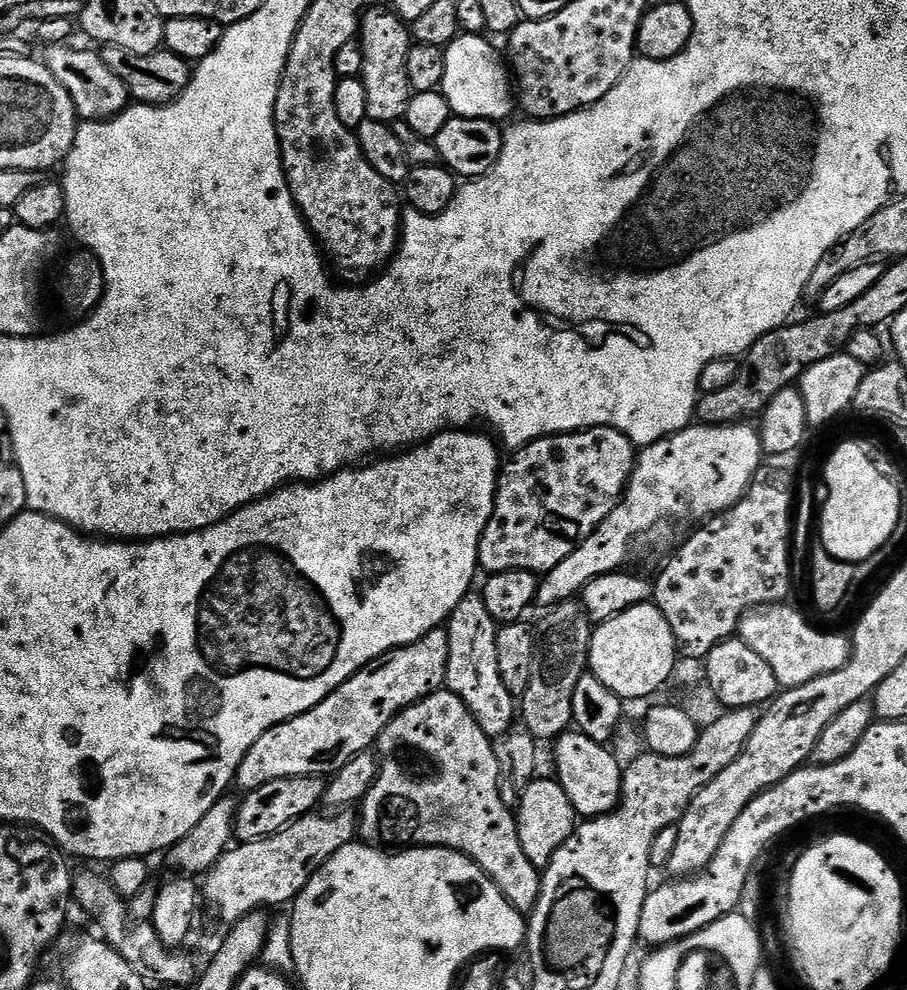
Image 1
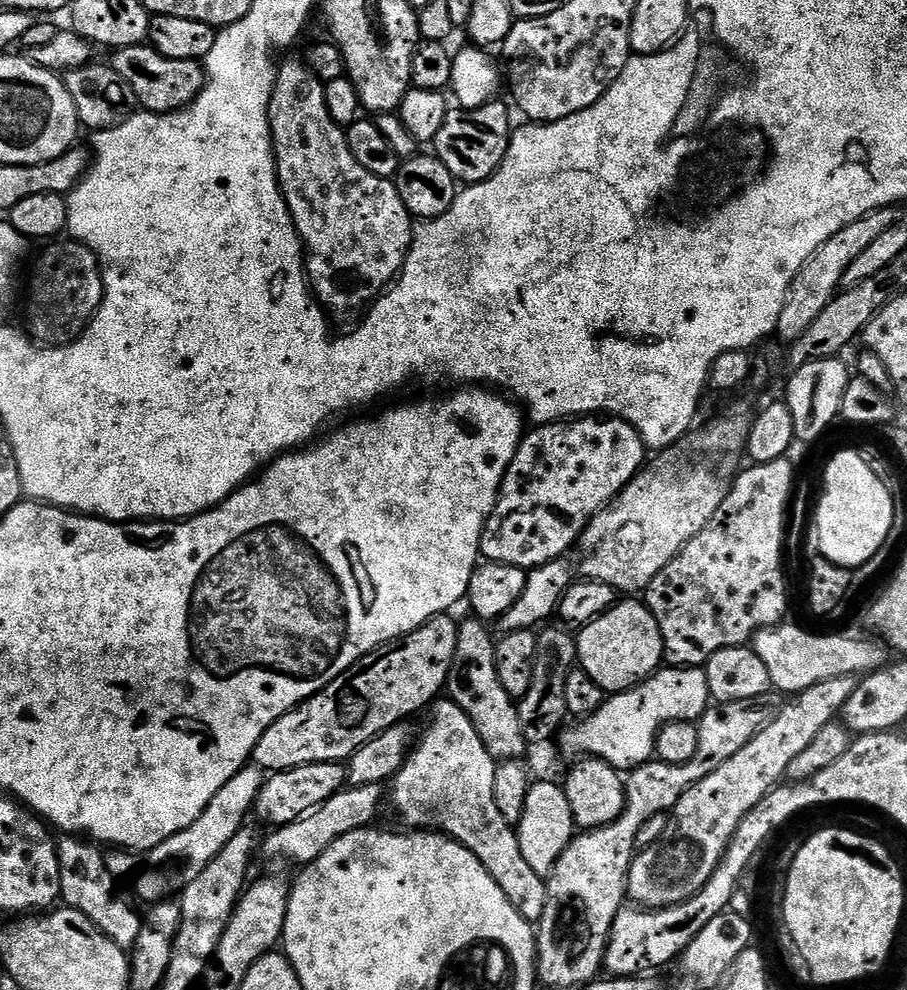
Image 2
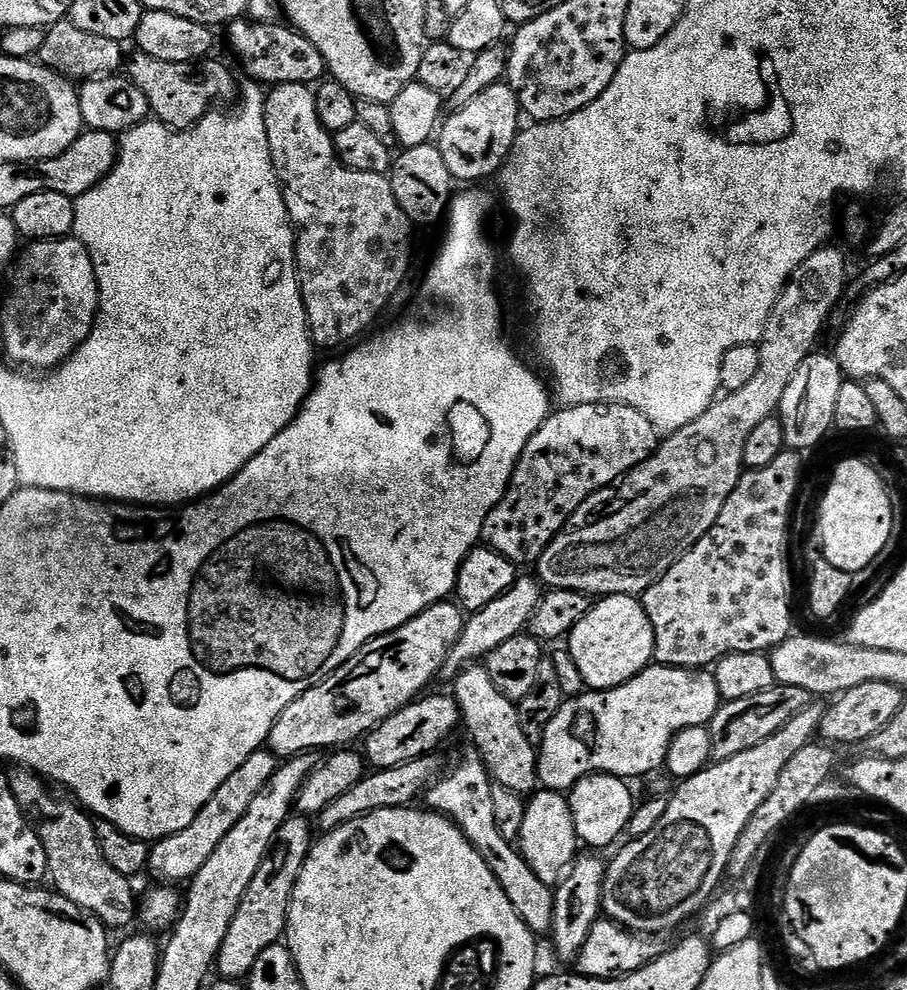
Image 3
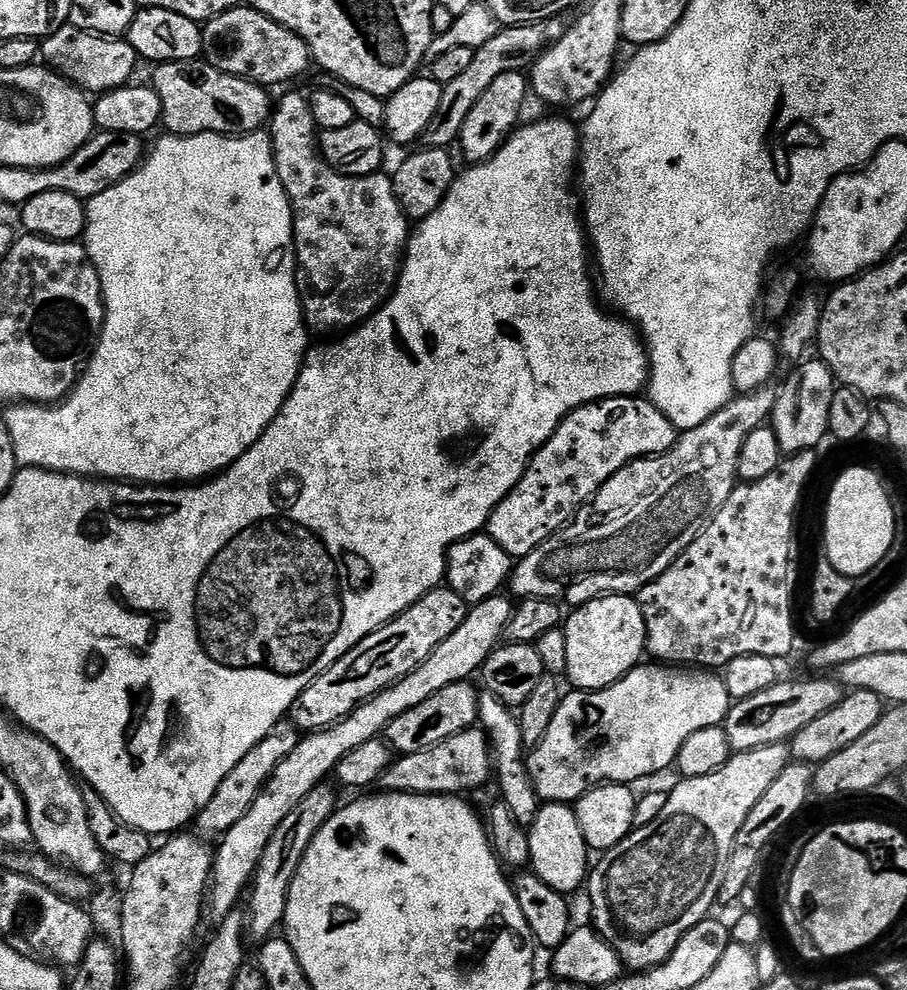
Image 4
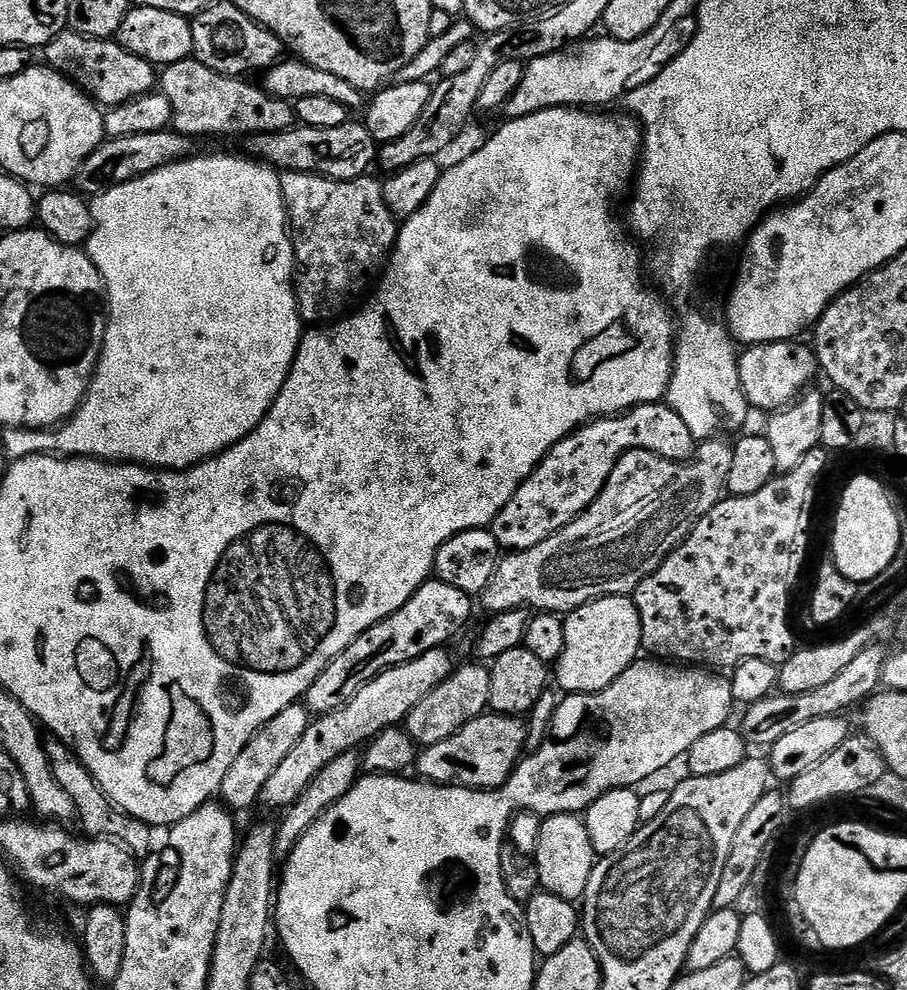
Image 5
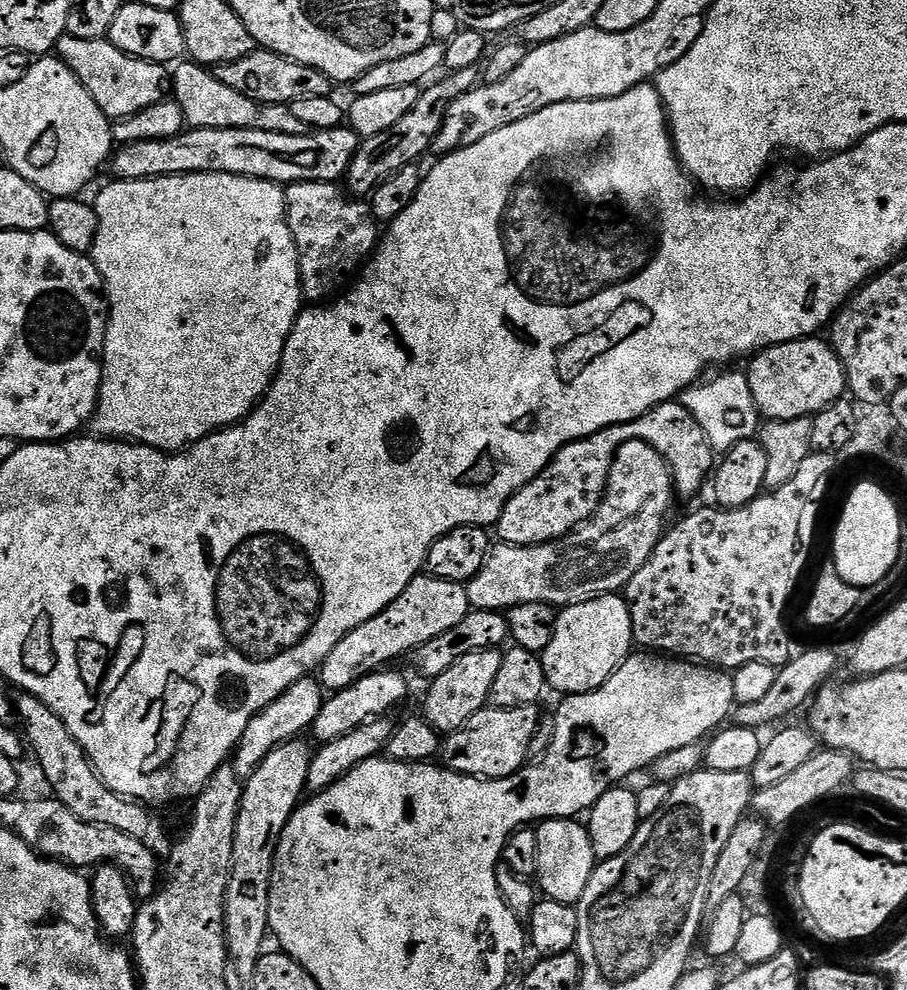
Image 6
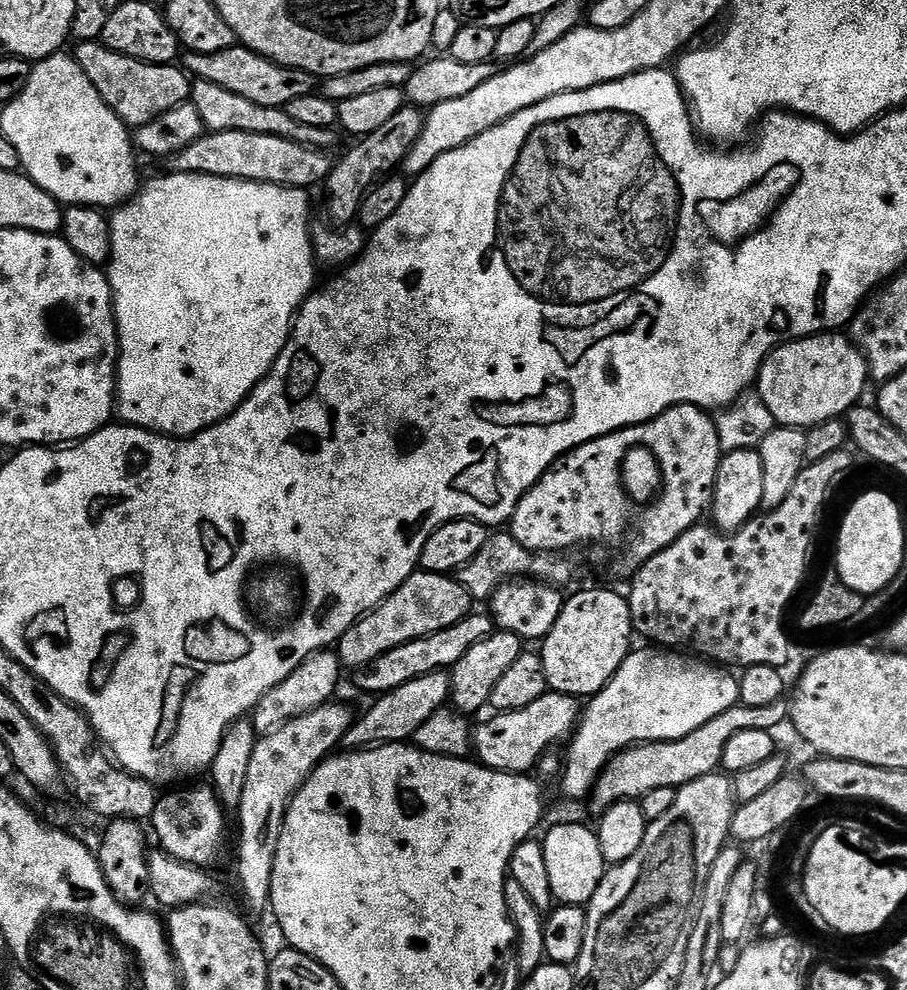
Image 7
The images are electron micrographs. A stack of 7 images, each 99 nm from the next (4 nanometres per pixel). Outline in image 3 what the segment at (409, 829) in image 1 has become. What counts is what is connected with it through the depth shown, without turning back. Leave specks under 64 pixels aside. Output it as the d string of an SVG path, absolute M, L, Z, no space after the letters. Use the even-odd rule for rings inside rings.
M478 758L464 760L449 776L441 775L429 787L426 793L427 807L448 817L460 827L470 846L474 846L474 850L482 854L482 862L486 862L494 878L498 878L498 886L502 886L506 898L510 898L514 914L518 914L518 918L526 922L528 929L534 934L551 933L556 901L553 885L542 882L542 878L538 878L538 874L530 870L526 858L520 855L519 847L514 846L513 841L502 838L494 819L493 783L482 761Z

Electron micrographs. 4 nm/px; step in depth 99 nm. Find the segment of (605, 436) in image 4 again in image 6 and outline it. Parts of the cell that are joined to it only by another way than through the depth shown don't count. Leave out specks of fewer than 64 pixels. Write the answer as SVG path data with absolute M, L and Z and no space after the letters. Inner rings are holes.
M680 402L660 404L630 424L616 424L613 428L604 428L601 432L587 436L585 440L575 440L573 444L567 444L566 447L560 449L539 476L535 476L530 483L508 499L508 505L504 507L504 512L494 525L494 531L500 535L497 537L505 544L518 546L545 544L551 540L560 540L587 520L592 519L600 506L600 501L604 499L604 491L608 489L608 475L612 469L612 459L615 458L616 451L631 440L641 440L651 444L652 449L667 462L672 473L675 491L679 495L680 492L684 496L698 495L700 487L704 483L705 487L713 475L714 453L702 426L698 426L694 414L690 414L690 410L686 410Z

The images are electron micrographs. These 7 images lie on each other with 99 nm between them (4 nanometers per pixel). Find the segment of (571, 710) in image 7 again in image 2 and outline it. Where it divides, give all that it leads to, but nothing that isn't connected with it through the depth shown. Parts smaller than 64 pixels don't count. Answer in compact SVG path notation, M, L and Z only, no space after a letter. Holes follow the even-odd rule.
M370 784L368 786L345 786L341 792L334 794L322 806L318 806L312 812L307 812L302 818L290 822L286 826L276 828L269 840L265 839L262 844L262 852L273 856L276 860L289 860L292 864L307 866L315 862L324 851L342 834L350 834L356 828L367 828L373 823L372 820L382 808L381 785Z

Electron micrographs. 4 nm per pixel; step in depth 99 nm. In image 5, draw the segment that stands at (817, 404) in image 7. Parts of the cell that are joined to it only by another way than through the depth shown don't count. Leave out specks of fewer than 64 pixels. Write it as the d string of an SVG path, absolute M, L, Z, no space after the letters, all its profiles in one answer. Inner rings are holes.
M779 340L776 344L753 344L739 353L742 390L753 409L761 408L764 414L771 414L787 408L818 376L813 349L800 343L804 342Z

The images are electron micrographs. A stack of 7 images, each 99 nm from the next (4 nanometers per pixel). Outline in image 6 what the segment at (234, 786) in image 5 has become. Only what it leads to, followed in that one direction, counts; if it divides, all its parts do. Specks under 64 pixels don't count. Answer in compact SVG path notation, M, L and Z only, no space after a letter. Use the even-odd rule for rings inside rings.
M305 678L291 684L277 700L270 702L270 706L266 706L253 718L250 726L246 726L234 753L237 774L242 778L252 776L256 767L278 745L307 733L318 718L325 699L326 692L319 679Z

